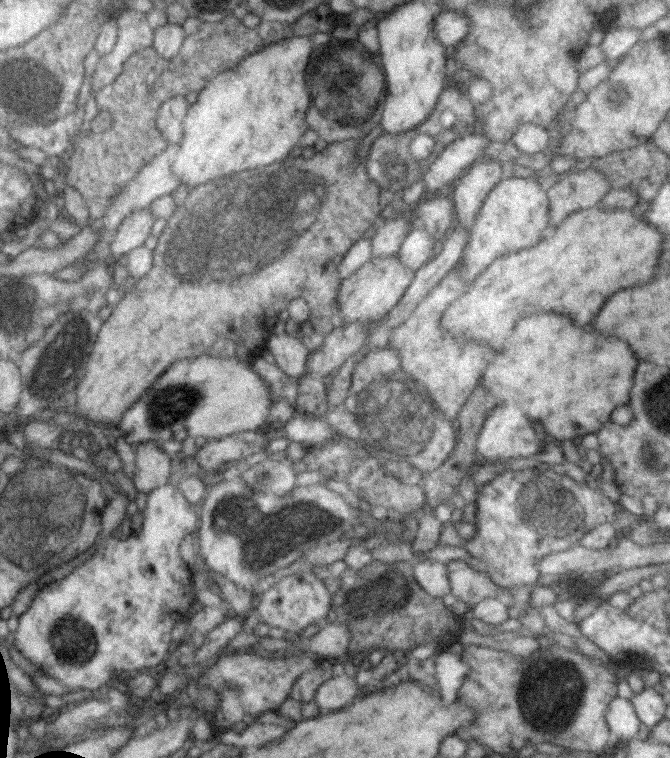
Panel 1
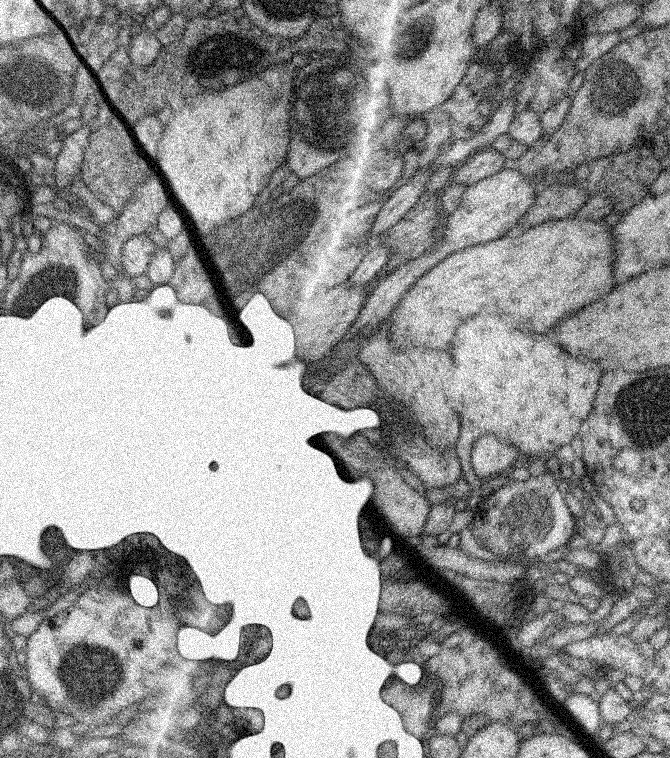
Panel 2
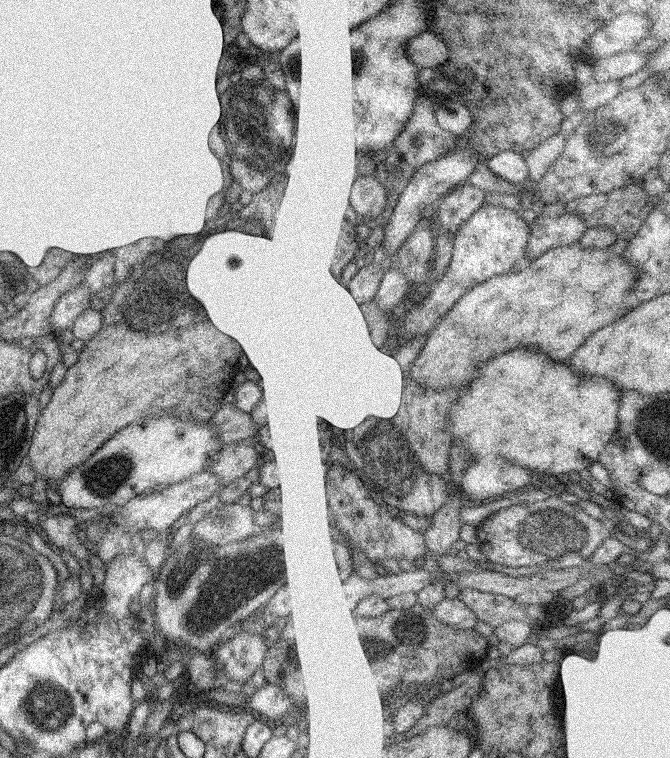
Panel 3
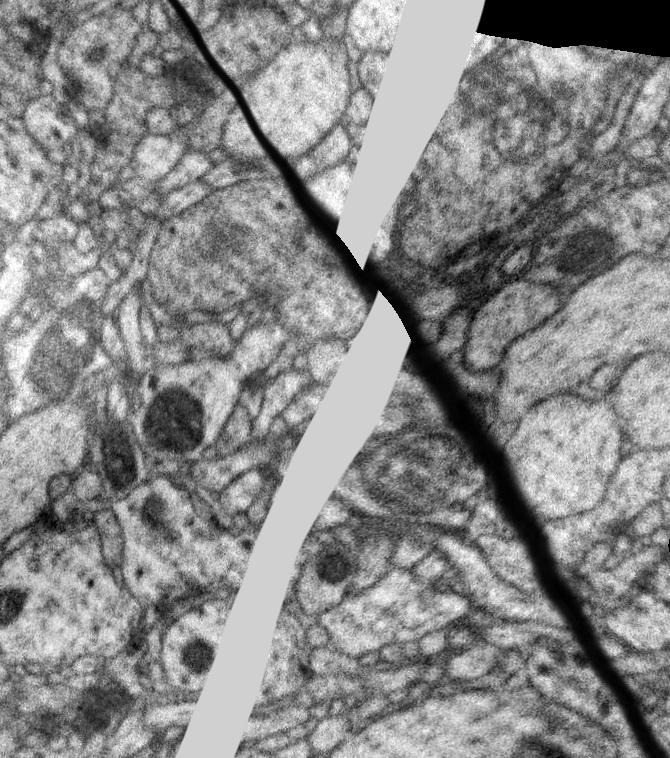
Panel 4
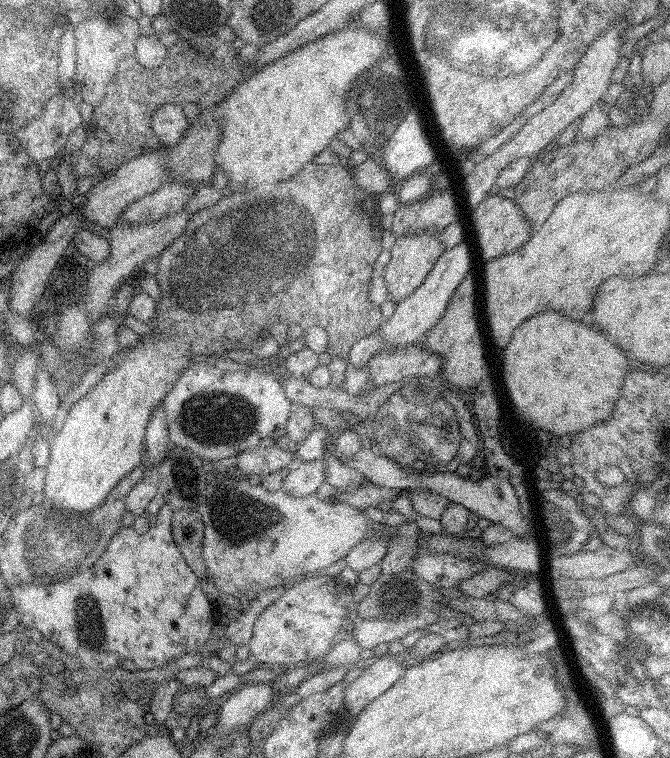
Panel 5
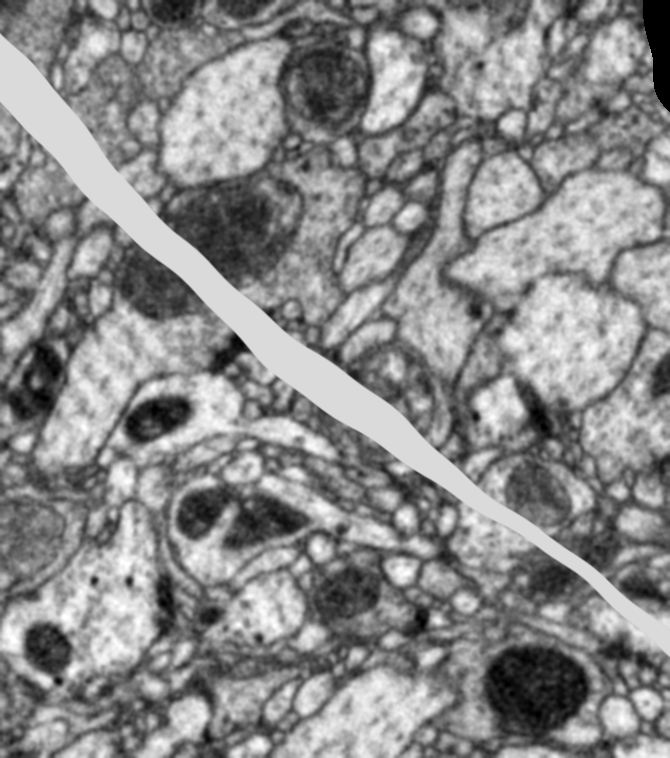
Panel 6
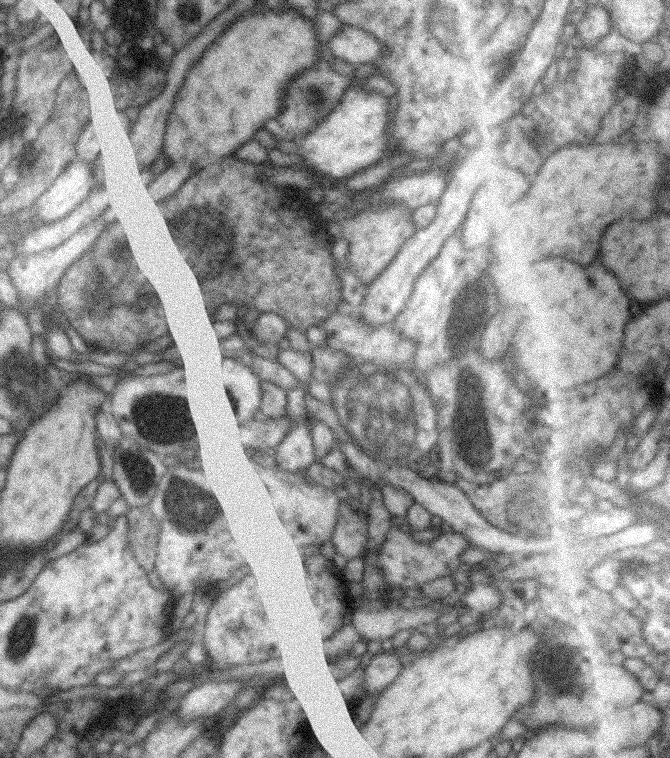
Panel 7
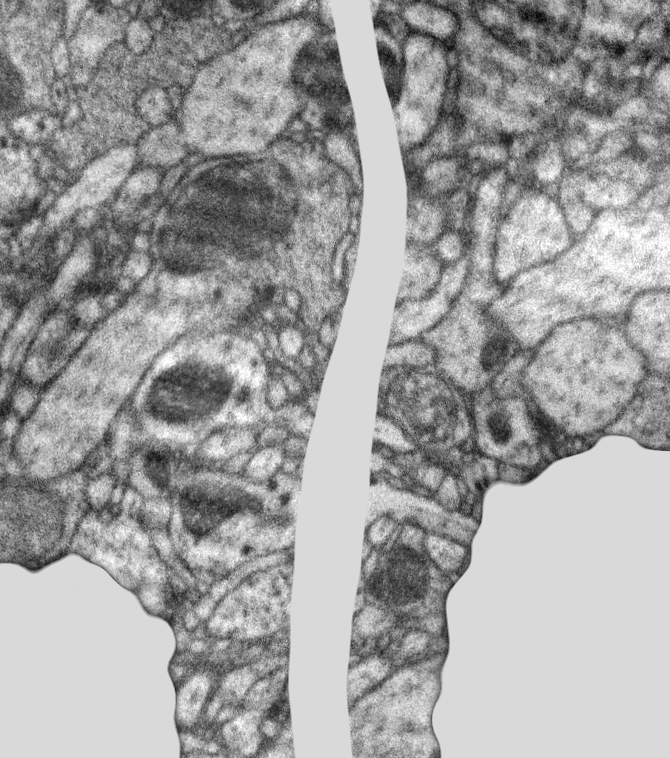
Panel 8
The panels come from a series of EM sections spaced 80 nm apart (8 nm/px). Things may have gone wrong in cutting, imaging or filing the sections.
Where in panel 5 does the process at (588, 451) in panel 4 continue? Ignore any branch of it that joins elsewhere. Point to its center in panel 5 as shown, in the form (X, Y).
(561, 374)

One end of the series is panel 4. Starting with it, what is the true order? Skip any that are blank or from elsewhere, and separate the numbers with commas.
4, 7, 5, 8, 6, 1, 3, 2

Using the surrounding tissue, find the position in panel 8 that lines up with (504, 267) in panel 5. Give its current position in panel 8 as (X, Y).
(556, 267)

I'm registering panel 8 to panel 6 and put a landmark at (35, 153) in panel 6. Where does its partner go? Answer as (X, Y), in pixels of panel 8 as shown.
(69, 109)

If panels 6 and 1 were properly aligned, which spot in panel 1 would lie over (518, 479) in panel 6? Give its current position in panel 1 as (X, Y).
(528, 491)

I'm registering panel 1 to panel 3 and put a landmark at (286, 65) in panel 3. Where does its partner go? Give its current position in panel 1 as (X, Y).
(379, 31)

